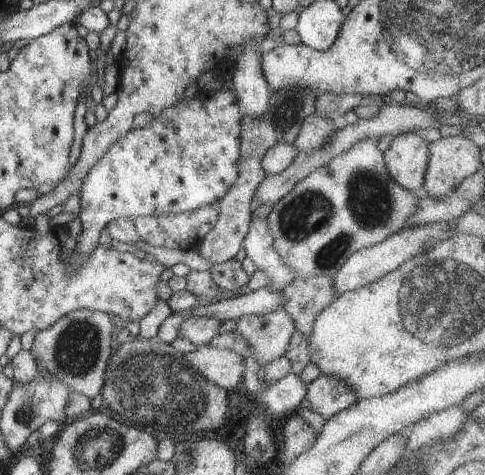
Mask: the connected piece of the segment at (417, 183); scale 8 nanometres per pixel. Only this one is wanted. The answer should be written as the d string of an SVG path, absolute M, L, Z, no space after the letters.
M418 132L400 133L383 152L390 176L410 192L421 193L429 163L429 142Z

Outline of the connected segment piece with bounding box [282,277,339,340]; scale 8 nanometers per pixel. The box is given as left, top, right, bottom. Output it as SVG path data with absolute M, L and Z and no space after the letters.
M333 277L294 279L283 288L283 308L294 321L295 328L307 336L312 332L316 315L339 295Z

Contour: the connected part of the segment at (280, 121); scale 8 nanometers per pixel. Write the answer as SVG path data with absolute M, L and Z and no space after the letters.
M302 89L281 90L271 93L270 108L259 119L244 117L241 120L240 156L237 160L238 178L233 187L219 200L220 216L214 228L197 244L200 256L211 265L217 265L234 259L238 250L243 247L243 240L249 231L253 210L251 201L257 192L258 185L267 175L261 165L266 151L276 141L293 143L299 133L302 121L307 116L315 114L316 96Z

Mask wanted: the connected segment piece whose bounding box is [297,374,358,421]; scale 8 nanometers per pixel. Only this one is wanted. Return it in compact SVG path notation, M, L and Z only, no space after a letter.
M321 374L307 386L306 394L297 410L308 408L327 421L356 402L358 400L353 390L344 381Z

